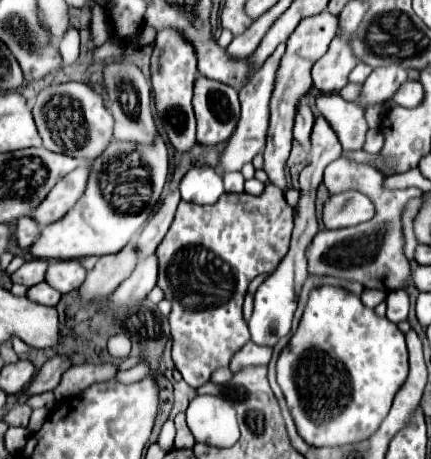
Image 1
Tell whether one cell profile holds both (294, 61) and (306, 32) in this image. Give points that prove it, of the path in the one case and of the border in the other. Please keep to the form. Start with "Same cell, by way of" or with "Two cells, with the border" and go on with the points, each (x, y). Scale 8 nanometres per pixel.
Same cell, by way of (291, 58)

